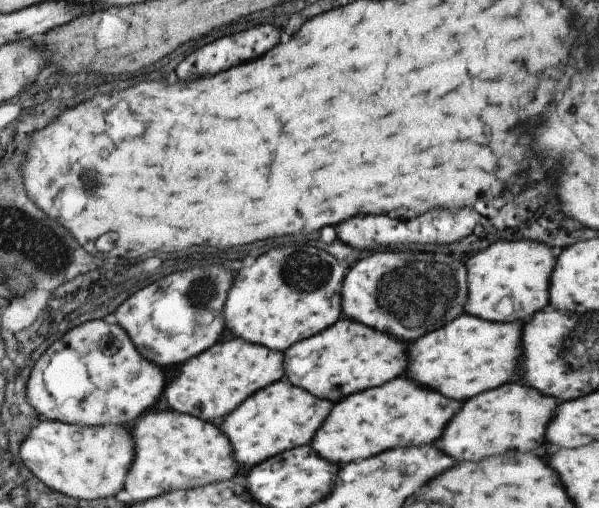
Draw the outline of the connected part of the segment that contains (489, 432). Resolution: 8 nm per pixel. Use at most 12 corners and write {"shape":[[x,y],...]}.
{"shape":[[504,384],[464,402],[442,434],[456,462],[532,452],[556,398]]}

